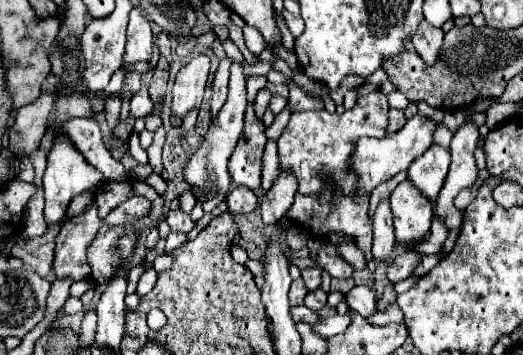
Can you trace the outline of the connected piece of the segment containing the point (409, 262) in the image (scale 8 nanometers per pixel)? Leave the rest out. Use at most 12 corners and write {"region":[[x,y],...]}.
{"region":[[411,249],[395,255],[387,267],[391,283],[407,279],[423,257]]}

